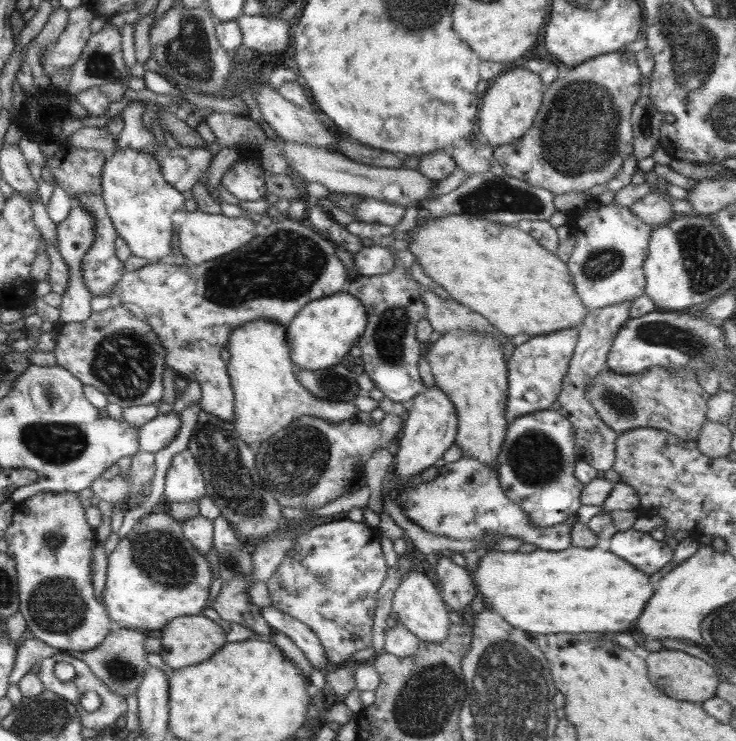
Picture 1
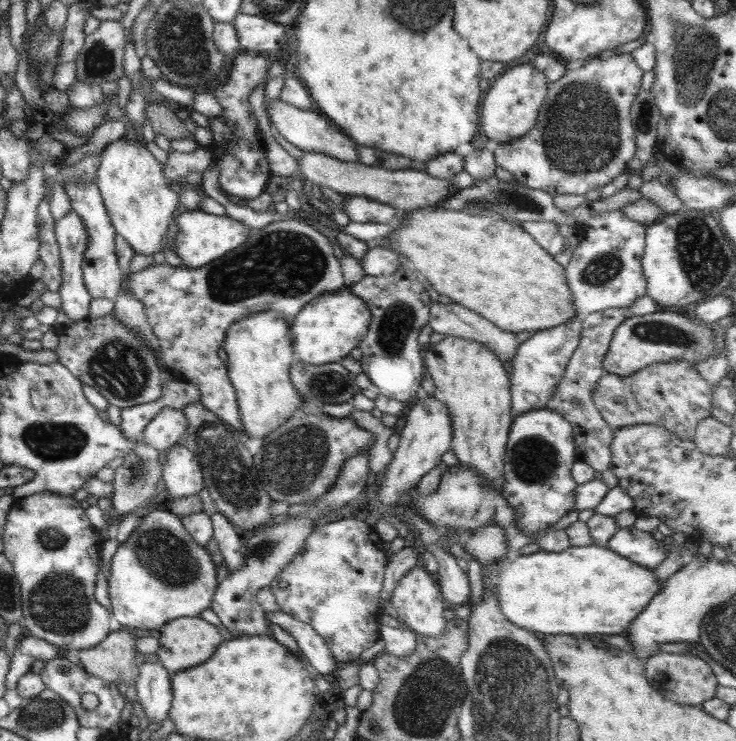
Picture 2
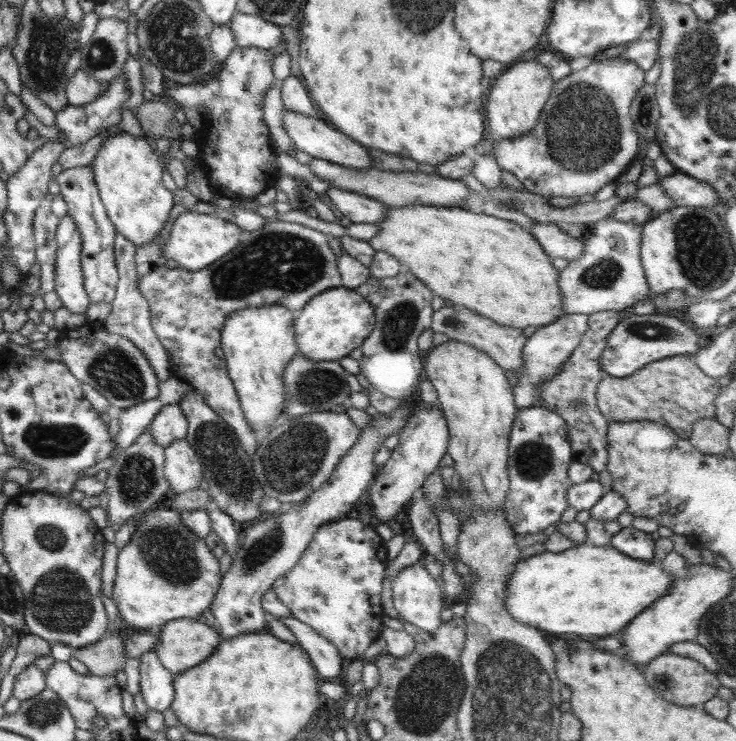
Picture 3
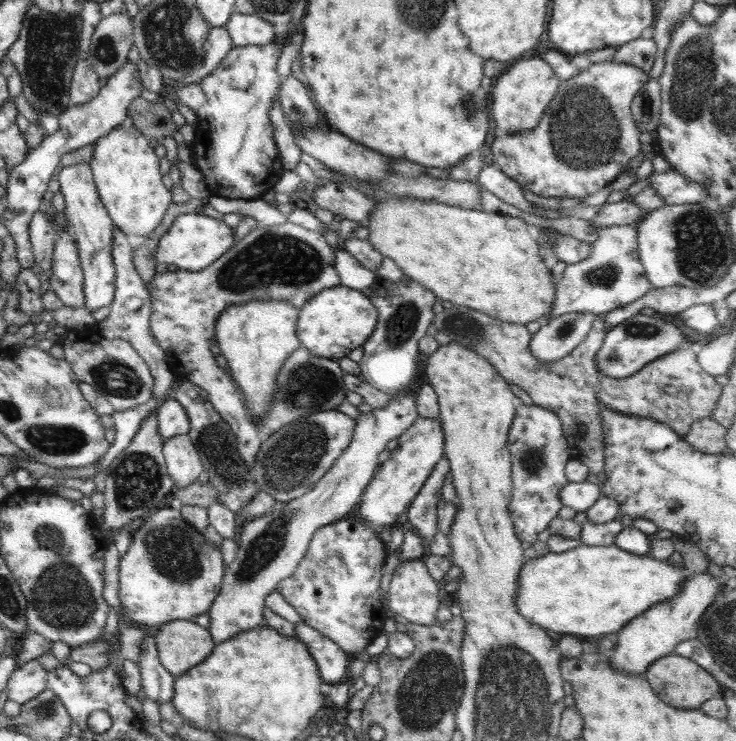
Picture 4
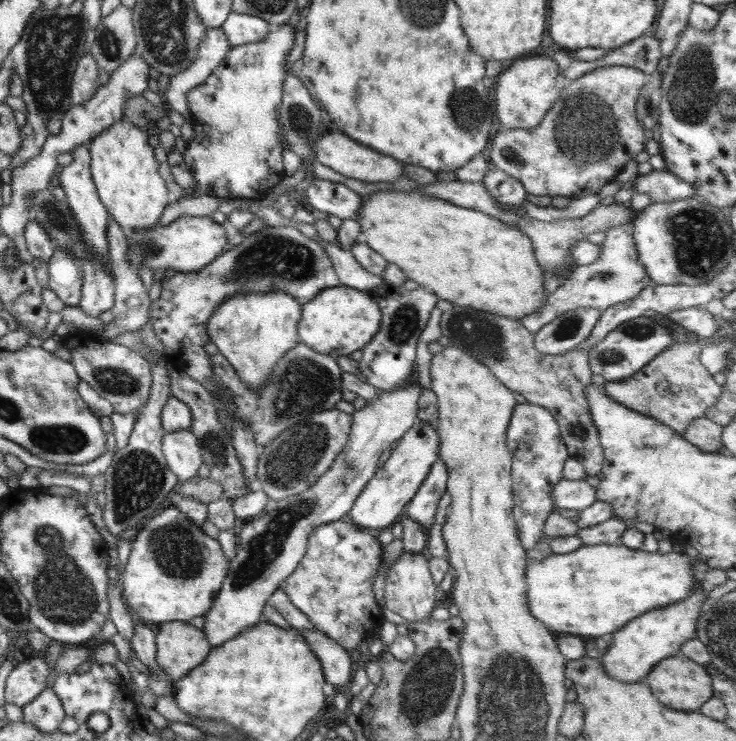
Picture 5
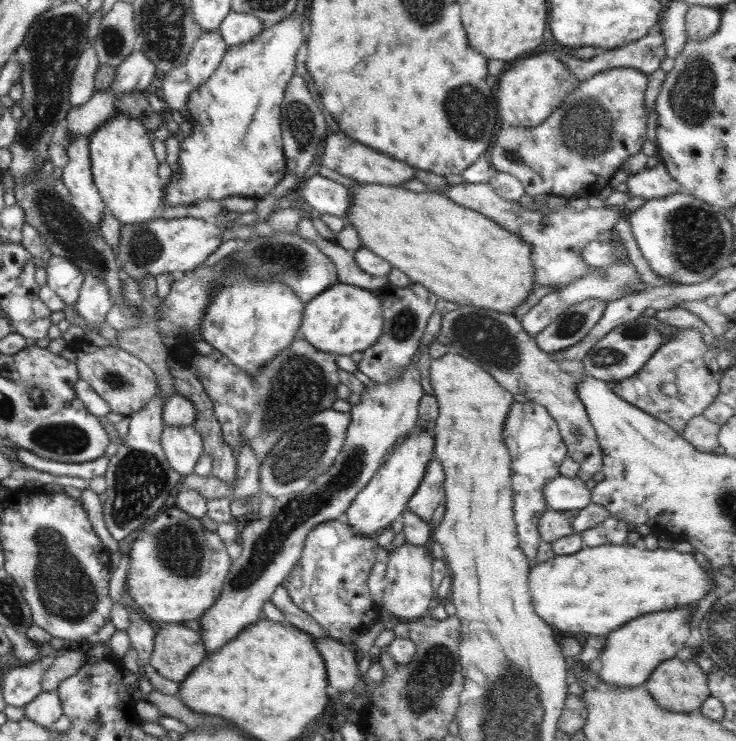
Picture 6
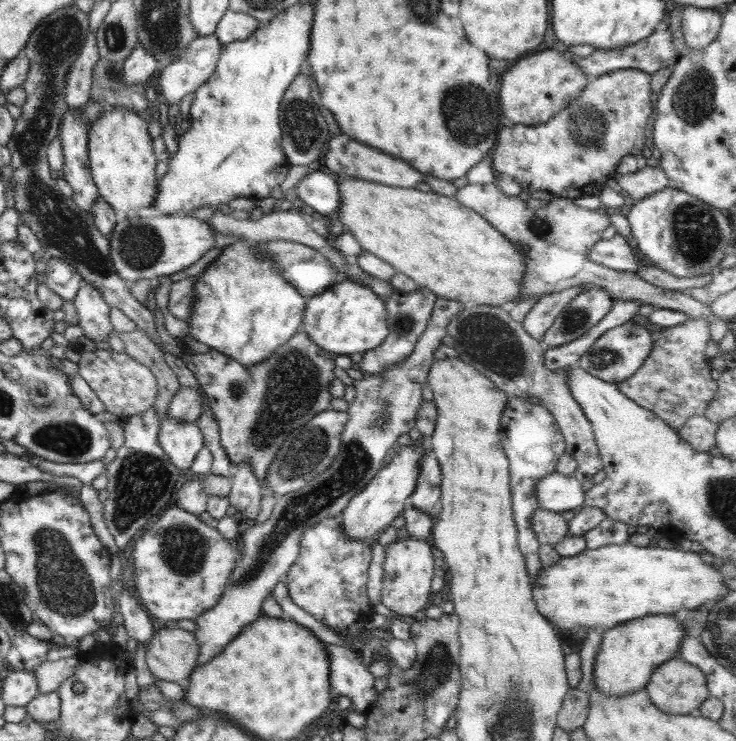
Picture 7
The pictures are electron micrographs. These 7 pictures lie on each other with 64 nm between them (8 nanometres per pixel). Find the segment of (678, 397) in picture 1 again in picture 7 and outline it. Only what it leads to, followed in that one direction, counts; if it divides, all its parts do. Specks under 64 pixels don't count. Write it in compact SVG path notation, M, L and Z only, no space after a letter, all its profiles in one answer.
M704 317L690 318L678 326L663 329L653 338L650 354L640 369L632 377L616 384L616 388L675 431L682 429L688 418L705 414L718 392L718 384L712 379L712 367L705 353L709 340L709 322Z

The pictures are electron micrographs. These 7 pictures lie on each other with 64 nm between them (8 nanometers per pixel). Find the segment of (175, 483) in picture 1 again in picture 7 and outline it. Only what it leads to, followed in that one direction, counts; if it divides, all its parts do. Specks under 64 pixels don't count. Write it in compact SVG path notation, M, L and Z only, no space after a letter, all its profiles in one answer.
M165 418L160 425L159 444L172 464L184 472L203 448L203 436L196 423Z

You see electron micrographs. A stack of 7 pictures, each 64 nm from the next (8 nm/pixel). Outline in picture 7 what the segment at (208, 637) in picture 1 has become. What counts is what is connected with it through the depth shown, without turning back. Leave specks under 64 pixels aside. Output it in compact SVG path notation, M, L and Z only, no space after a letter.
M166 625L154 633L149 645L146 664L155 678L186 683L200 656L195 634L176 625Z

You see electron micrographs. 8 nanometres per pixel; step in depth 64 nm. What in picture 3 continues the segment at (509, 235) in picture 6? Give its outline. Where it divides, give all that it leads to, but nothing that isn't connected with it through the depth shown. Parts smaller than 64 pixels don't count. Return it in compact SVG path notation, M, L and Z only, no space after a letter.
M408 205L405 207L389 207L389 211L385 214L384 221L378 222L377 225L380 226L380 231L369 240L368 243L370 243L370 246L372 246L375 251L383 250L391 254L402 264L403 269L411 272L418 280L421 280L433 292L434 296L448 299L454 305L468 307L470 310L476 311L478 314L484 315L502 326L521 328L522 330L527 326L546 326L556 319L559 319L562 315L565 315L561 299L561 290L559 289L559 273L552 264L552 258L550 258L541 247L536 237L516 222L500 219L483 212L470 212L470 210L464 210L460 207Z

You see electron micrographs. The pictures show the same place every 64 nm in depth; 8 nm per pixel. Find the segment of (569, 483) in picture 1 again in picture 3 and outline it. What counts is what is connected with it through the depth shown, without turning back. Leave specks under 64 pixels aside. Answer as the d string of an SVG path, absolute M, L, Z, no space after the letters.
M534 406L517 410L508 438L509 489L504 516L515 534L536 534L561 521L568 505L567 490L573 483L567 470L572 458L568 426L558 414Z

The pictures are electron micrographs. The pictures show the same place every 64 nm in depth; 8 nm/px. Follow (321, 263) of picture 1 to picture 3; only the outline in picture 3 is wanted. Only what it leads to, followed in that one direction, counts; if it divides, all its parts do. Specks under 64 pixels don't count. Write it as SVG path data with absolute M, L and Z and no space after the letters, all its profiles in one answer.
M267 221L261 228L251 232L244 232L242 238L239 240L239 243L228 253L225 254L218 260L215 260L211 265L205 266L202 270L192 271L185 269L184 267L170 267L166 266L156 266L150 273L146 275L139 276L139 289L140 292L146 297L146 300L149 304L150 314L151 314L151 325L156 333L156 336L160 339L162 346L166 349L168 360L170 363L170 374L182 381L186 382L192 388L196 389L196 392L202 396L204 402L212 408L213 412L216 412L216 415L219 418L222 418L222 421L226 423L231 430L235 433L235 436L238 438L239 445L242 446L242 449L248 453L248 456L251 456L256 446L256 432L250 428L244 414L242 414L242 408L240 408L240 402L236 389L232 380L228 376L227 365L224 362L224 359L220 359L214 353L214 348L221 346L221 330L226 320L226 317L229 317L232 313L235 313L237 310L247 309L250 307L261 307L264 305L282 305L286 309L290 310L295 319L306 303L317 294L324 292L326 289L334 289L341 285L341 276L337 267L337 257L338 250L333 246L330 238L324 233L314 230L312 228L303 226L302 224L297 224L294 222L287 221Z

